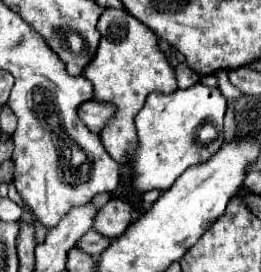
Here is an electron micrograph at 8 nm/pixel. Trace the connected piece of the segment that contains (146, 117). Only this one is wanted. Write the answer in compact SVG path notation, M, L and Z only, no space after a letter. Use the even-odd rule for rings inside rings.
M196 83L188 89L178 89L176 93L150 93L144 107L136 115L136 131L140 145L130 163L134 187L140 191L166 191L190 165L202 163L210 155L214 155L224 143L224 113L226 99L218 87L206 87L202 83ZM204 123L212 123L218 133L218 137L210 143L200 143L198 139L198 131Z

